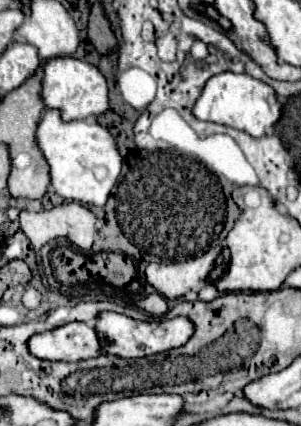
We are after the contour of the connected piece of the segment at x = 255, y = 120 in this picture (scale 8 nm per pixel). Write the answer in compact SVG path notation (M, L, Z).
M226 71L226 73L218 73L208 79L192 113L196 119L222 123L222 125L246 131L252 137L262 137L266 127L272 127L280 119L282 105L278 101L276 91L270 85L266 85L264 81L254 79L248 73Z

